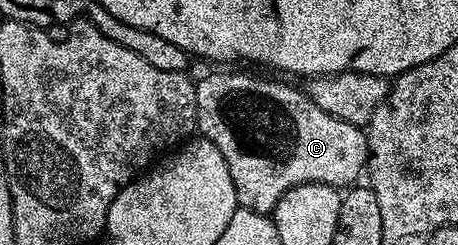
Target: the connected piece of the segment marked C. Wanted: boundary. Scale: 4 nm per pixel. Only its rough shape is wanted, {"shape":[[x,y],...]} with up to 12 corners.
{"shape":[[197,78],[199,134],[241,207],[355,184],[368,137],[307,90]]}

